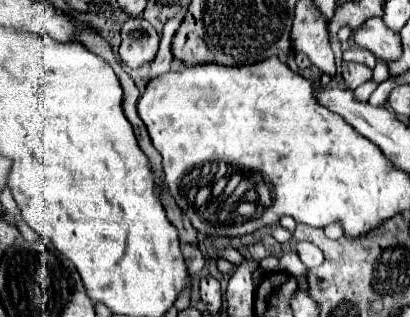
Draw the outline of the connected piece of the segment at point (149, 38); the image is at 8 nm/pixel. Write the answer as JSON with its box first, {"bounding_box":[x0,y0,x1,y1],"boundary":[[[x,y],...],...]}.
{"bounding_box":[122,18,160,68],"boundary":[[[130,18],[122,26],[122,62],[130,68],[140,68],[142,64],[152,62],[158,52],[158,40],[160,36],[150,22],[146,22],[144,18]]]}

